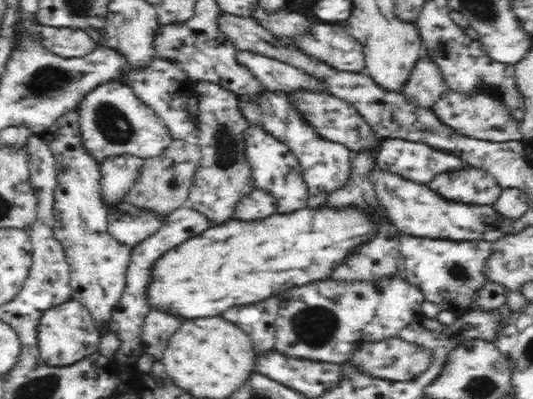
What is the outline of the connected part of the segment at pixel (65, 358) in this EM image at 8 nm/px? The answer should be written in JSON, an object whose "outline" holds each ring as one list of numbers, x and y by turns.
{"outline":[[71,299,47,310,36,330,41,359,53,368,69,367,99,351,101,332,91,313,78,301]]}

